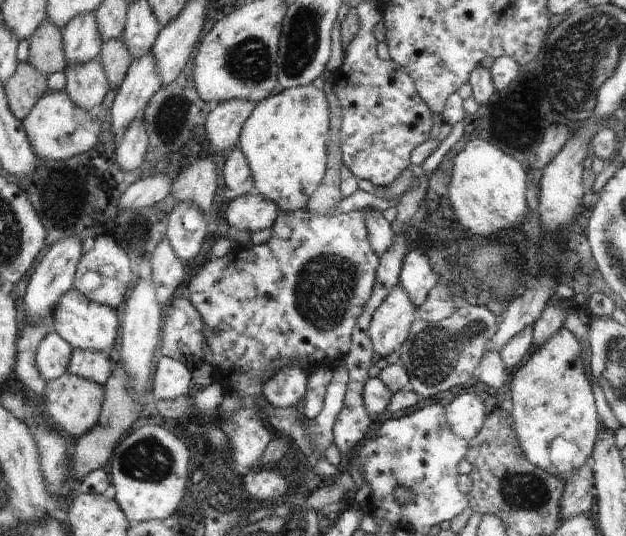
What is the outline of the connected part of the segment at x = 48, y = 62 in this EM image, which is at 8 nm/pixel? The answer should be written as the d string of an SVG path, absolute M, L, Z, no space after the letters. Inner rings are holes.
M47 18L29 40L29 63L40 73L50 77L65 72L68 67L65 57L63 31Z

